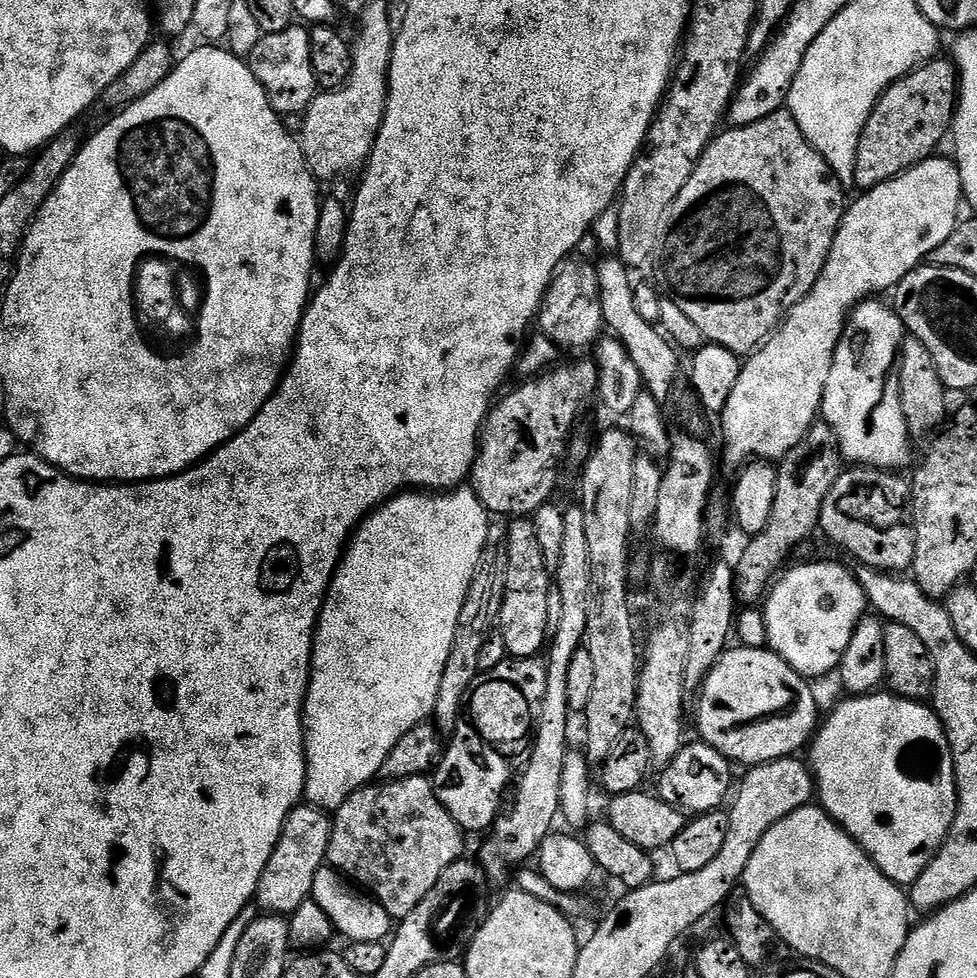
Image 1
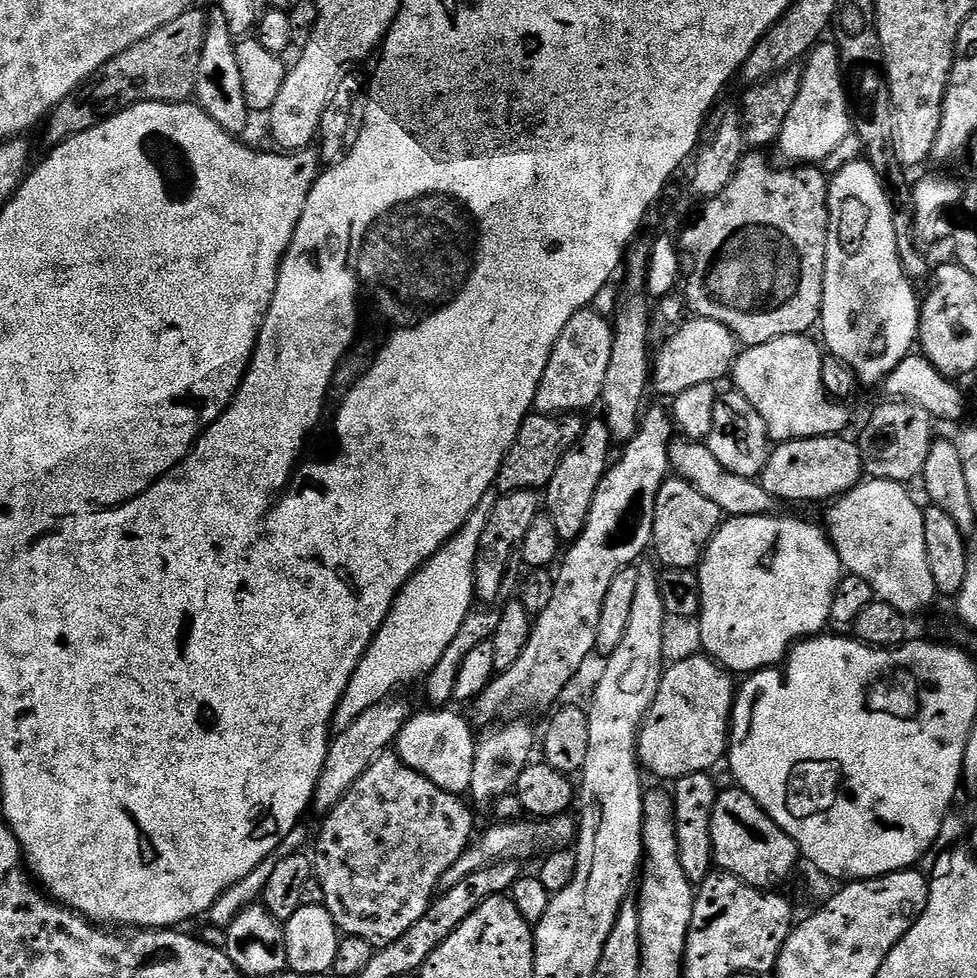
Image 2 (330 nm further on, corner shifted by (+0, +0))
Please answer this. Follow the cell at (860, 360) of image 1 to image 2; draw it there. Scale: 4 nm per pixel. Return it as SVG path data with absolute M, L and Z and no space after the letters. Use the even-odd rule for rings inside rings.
M857 158L835 169L828 182L828 237L824 267L824 297L819 327L824 327L822 344L856 375L861 385L884 382L913 351L920 331L920 305L913 281L904 273L896 241L894 205L878 174L867 159Z

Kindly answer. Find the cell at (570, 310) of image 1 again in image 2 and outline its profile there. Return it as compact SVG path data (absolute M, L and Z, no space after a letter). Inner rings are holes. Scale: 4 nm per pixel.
M591 306L566 322L566 330L562 330L550 354L546 374L542 374L542 382L538 382L534 405L537 413L580 414L585 411L583 408L600 404L602 386L606 386L606 370L610 366L612 329L609 317L598 314Z

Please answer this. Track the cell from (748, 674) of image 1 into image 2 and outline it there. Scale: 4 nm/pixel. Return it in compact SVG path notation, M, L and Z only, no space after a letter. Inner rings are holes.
M707 654L694 655L684 661L669 663L660 679L658 694L654 694L654 702L646 714L640 737L636 747L636 755L640 757L640 767L645 773L653 772L667 782L674 782L686 774L699 772L711 773L725 759L728 750L728 733L732 727L732 702L738 691L734 683L733 673L720 667Z

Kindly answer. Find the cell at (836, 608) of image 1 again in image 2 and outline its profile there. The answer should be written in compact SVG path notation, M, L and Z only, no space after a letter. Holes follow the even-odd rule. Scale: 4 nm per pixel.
M734 516L725 519L714 538L708 543L703 558L698 565L700 577L700 614L698 621L701 628L701 646L707 655L722 668L728 669L733 674L751 674L760 672L764 668L779 665L787 657L790 649L813 636L819 636L828 628L830 618L830 606L834 606L834 594L842 579L840 559L834 550L834 546L828 540L827 531L819 523L811 524L808 520L799 520L796 516Z

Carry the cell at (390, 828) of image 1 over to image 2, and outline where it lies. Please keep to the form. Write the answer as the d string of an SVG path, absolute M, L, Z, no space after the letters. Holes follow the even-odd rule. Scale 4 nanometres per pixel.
M389 750L383 752L371 764L366 770L366 774L362 774L362 778L358 778L358 782L354 782L354 786L350 786L350 790L340 799L338 806L334 806L328 811L323 817L324 825L320 828L320 837L316 840L314 876L317 881L320 879L320 892L324 895L322 906L332 915L337 929L344 936L366 938L366 942L370 942L373 946L383 946L394 942L398 938L402 938L402 934L406 934L406 930L410 930L410 926L414 926L414 922L418 922L418 918L422 918L422 914L426 914L426 910L431 906L434 897L437 895L436 887L438 886L439 878L469 848L469 843L474 836L471 812L473 809L467 803L464 805L462 801L464 800L459 795L447 793L446 790L436 786L430 778L416 773L410 766L400 760L395 751Z

